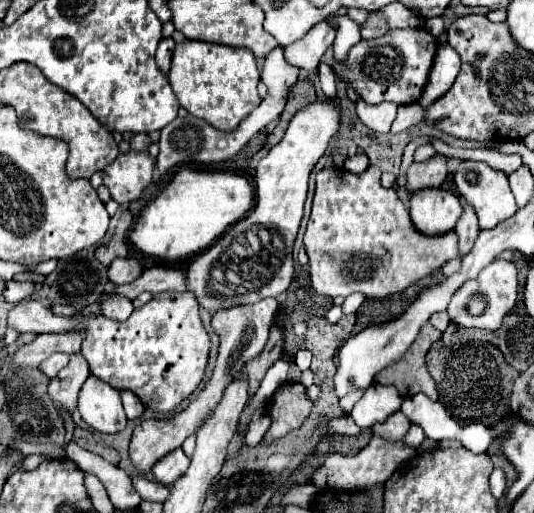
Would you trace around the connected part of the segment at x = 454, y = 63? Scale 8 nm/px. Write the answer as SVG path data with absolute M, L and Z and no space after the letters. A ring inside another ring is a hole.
M438 44L436 64L432 64L432 76L428 78L424 96L420 96L418 104L422 108L428 108L428 104L434 104L438 96L444 96L452 88L458 72L460 72L460 56L454 52L450 44Z

